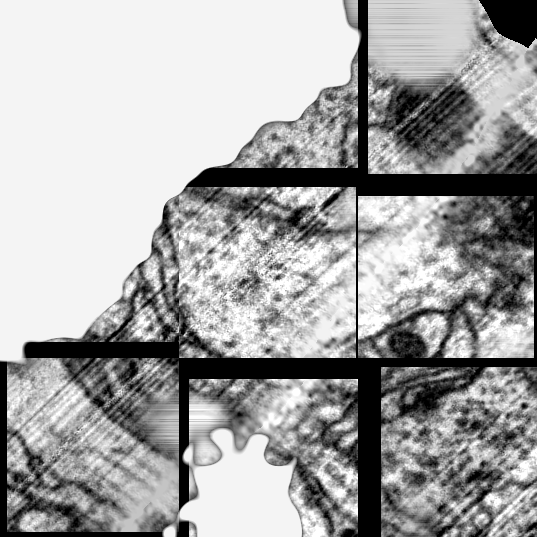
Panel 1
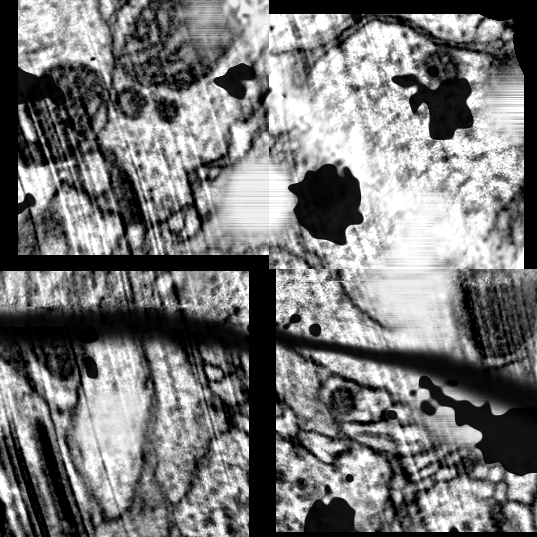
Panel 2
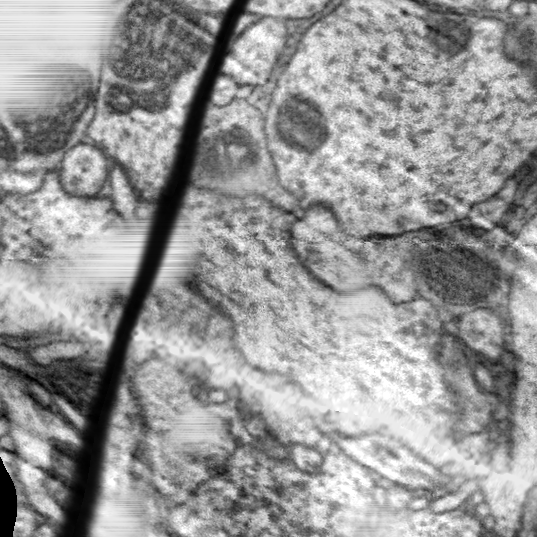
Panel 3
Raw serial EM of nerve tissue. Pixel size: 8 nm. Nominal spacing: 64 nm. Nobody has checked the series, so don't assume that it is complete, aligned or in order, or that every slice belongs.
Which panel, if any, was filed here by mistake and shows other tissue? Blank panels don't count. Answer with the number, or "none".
none

